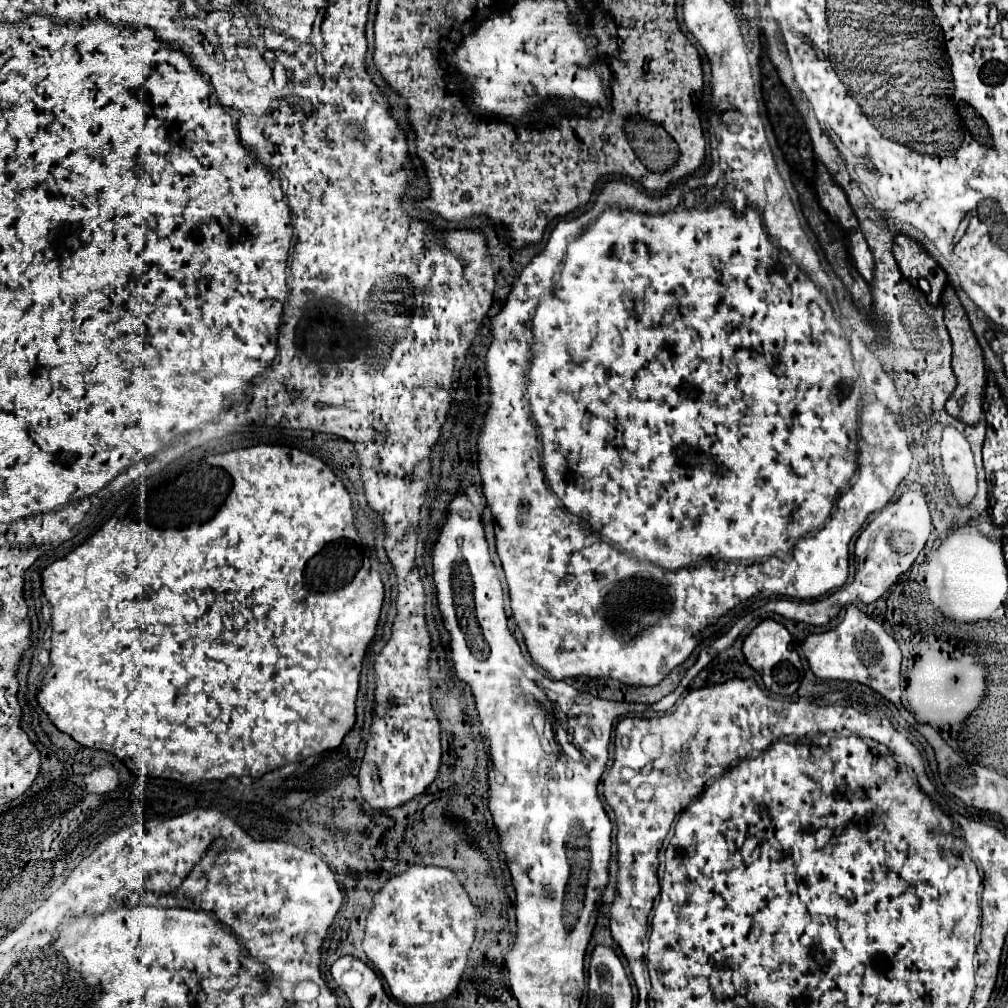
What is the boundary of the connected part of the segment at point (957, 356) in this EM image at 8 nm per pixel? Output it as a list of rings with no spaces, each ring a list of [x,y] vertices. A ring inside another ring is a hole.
[[[948,284],[948,288],[944,290],[944,296],[942,296],[942,306],[944,306],[944,320],[946,320],[946,328],[950,332],[950,338],[952,338],[952,348],[954,348],[954,354],[952,354],[952,368],[954,368],[954,374],[958,378],[958,384],[956,384],[956,390],[952,392],[952,396],[948,398],[946,402],[946,410],[950,416],[958,418],[960,422],[964,424],[978,424],[978,420],[982,418],[984,414],[984,388],[986,388],[986,370],[984,370],[984,356],[982,356],[982,350],[976,342],[976,336],[974,332],[970,330],[970,322],[966,318],[966,312],[964,308],[960,306],[958,298],[956,298],[956,292],[954,288]]]

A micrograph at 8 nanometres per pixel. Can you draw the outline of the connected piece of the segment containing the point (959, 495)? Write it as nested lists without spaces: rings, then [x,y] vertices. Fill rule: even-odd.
[[[946,426],[940,450],[942,450],[944,476],[948,478],[952,496],[962,508],[966,508],[976,494],[976,468],[970,444],[956,428]]]

